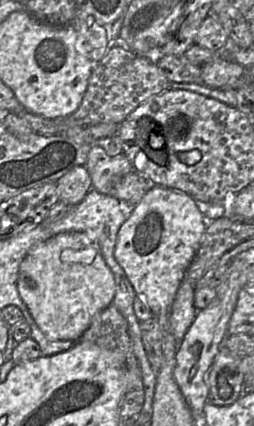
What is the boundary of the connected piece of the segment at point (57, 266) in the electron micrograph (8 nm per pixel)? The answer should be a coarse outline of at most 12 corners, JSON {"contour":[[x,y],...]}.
{"contour":[[97,242],[28,251],[17,290],[46,338],[78,341],[112,304]]}

